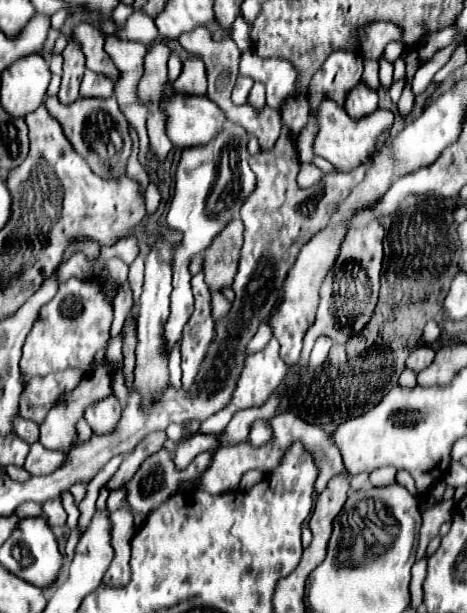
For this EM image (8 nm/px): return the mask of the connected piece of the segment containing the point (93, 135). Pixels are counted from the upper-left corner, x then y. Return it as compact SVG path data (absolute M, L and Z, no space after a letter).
M49 96L45 100L45 108L49 110L49 114L53 114L61 128L63 134L67 136L67 140L75 146L75 150L79 154L83 154L83 158L87 160L87 164L91 166L91 170L99 176L119 176L125 174L125 166L127 166L127 158L131 154L131 136L129 136L129 128L127 128L127 120L123 116L123 112L117 106L115 96L111 98L77 98L73 104L61 104L57 96Z

